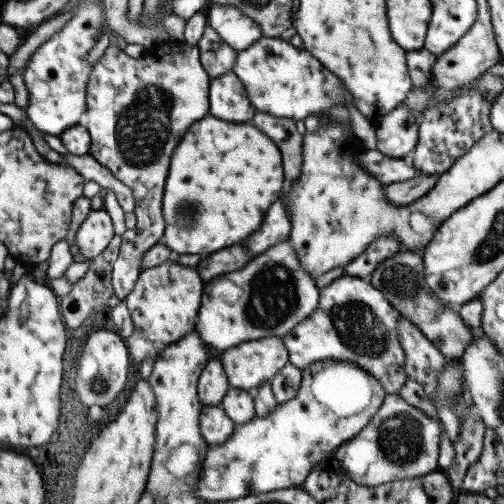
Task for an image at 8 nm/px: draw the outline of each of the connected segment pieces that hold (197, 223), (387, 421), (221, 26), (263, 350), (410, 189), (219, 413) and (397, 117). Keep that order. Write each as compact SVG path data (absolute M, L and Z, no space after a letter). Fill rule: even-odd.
M205 116L183 134L181 142L171 154L169 172L165 178L162 194L162 215L165 221L162 243L173 253L200 254L201 256L217 252L225 246L237 244L247 238L253 230L259 228L261 218L269 204L279 198L279 190L283 188L283 172L281 172L281 156L277 146L261 134L251 124L235 124L221 122L213 116ZM191 218L189 224L179 224L179 220Z
M397 393L385 395L377 413L371 421L348 441L342 442L334 451L335 458L344 468L346 475L360 486L375 487L398 478L417 478L438 470L439 425L429 419L418 408L407 404Z
M211 6L206 20L217 36L236 52L245 50L262 37L258 24L233 6Z
M271 335L259 340L242 342L221 352L219 363L221 363L229 387L253 392L259 386L271 382L275 374L279 373L288 362L285 348L281 336Z
M439 174L417 175L403 182L383 185L385 198L396 211L400 206L411 204L436 185Z
M202 405L197 423L202 439L208 446L223 444L235 426L217 405Z
M399 105L375 124L376 150L391 158L409 157L417 144L421 113L413 114Z

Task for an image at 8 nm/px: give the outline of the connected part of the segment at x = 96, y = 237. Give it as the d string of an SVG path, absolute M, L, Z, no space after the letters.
M91 209L75 233L75 244L87 260L96 257L114 237L111 219L103 209Z

